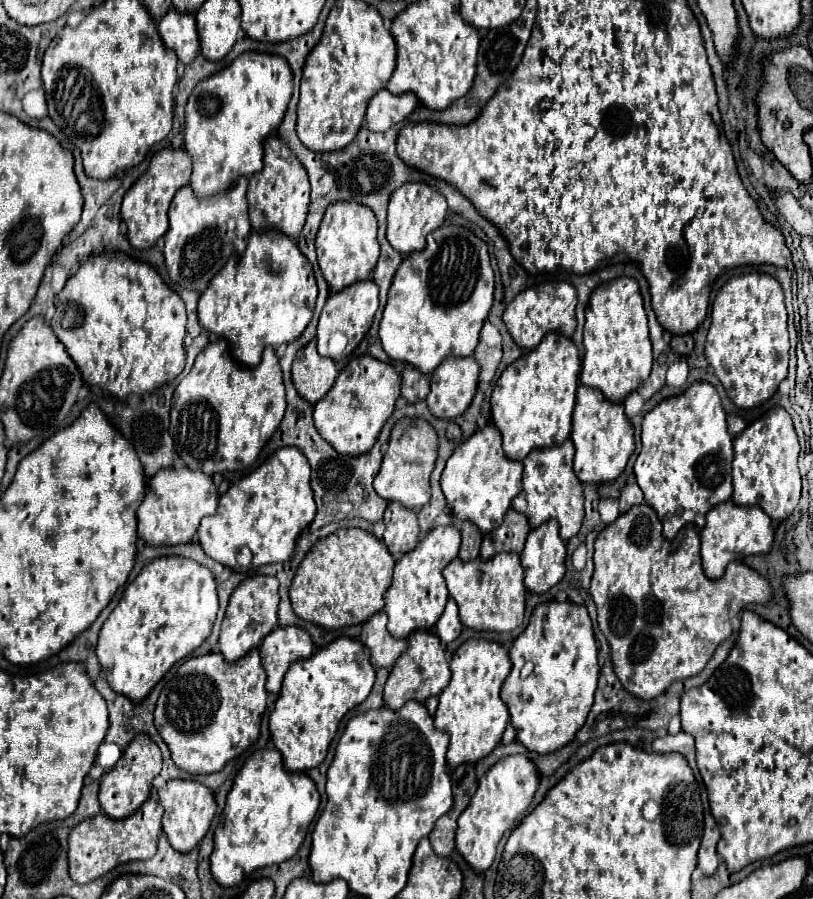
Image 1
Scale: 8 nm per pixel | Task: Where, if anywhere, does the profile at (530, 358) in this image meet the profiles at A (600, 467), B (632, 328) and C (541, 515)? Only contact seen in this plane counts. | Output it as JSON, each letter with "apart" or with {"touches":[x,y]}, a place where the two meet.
{"A":{"touches":[573,409]},"B":{"touches":[580,369]},"C":{"touches":[545,447]}}

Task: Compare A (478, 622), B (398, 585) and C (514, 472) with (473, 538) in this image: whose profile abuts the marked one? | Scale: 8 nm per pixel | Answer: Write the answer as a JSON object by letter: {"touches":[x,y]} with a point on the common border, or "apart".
{"A":{"touches":[467,560]},"B":{"touches":[460,540]},"C":{"touches":[474,524]}}

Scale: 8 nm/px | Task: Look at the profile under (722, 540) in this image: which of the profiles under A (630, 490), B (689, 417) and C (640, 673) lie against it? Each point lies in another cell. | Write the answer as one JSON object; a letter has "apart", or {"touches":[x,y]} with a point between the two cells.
{"A":"apart","B":{"touches":[710,509]},"C":{"touches":[701,562]}}

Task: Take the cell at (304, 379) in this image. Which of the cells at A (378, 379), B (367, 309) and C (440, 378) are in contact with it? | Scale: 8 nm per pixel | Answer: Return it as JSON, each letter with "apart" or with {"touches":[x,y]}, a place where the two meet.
{"A":{"touches":[329,388]},"B":{"touches":[324,355]},"C":"apart"}

